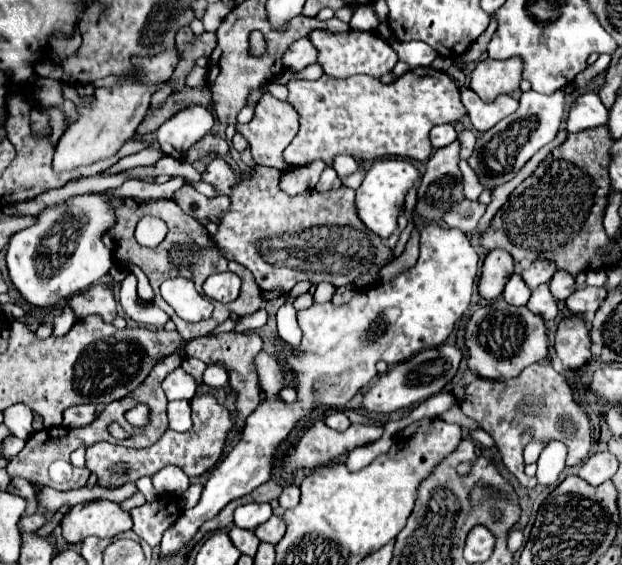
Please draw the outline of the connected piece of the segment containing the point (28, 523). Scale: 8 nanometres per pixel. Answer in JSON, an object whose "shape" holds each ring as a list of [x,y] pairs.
{"shape":[[[36,512],[32,518],[30,516],[22,516],[20,524],[18,524],[18,530],[20,532],[36,532],[40,526],[44,526],[44,522],[46,522],[46,518],[40,512]]]}

